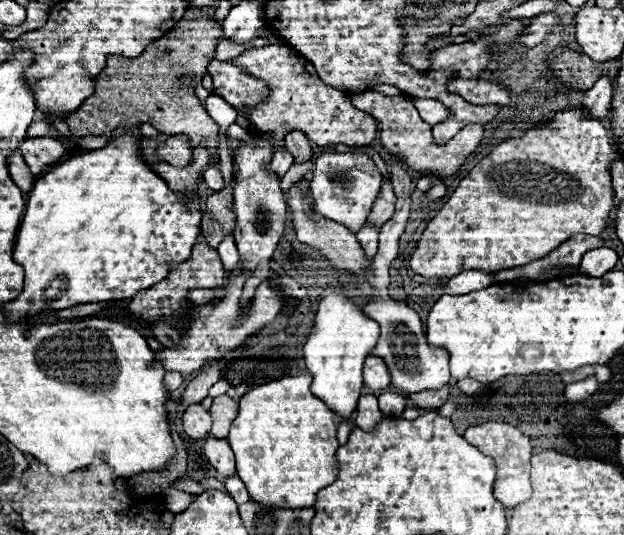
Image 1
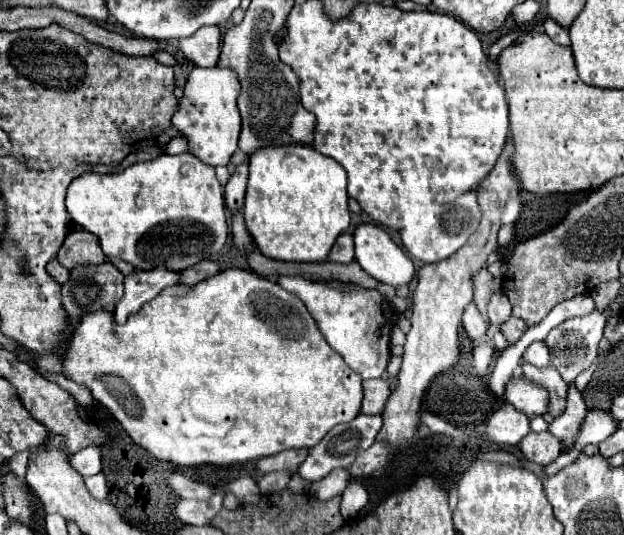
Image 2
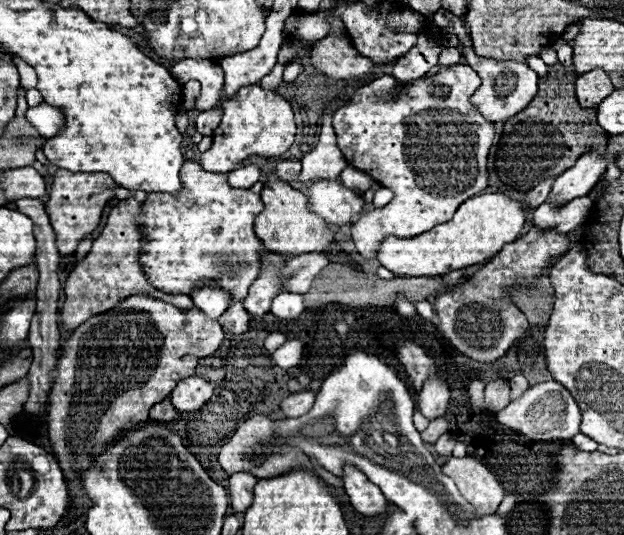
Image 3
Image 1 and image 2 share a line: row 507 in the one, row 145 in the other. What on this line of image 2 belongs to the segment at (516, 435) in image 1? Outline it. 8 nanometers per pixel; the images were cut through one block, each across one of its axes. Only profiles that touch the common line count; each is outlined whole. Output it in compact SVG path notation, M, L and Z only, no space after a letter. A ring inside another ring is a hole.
M506 140L506 146L496 162L496 166L490 170L490 174L478 182L476 196L482 210L482 220L478 230L468 238L468 242L456 250L450 258L426 264L418 270L418 286L412 294L412 330L406 336L404 344L404 356L402 356L402 368L398 372L398 386L390 394L386 408L384 408L384 424L378 434L378 440L390 442L394 448L398 448L404 440L410 440L418 426L420 426L420 402L422 394L428 386L428 382L440 374L442 370L452 368L458 362L458 328L462 322L464 308L474 298L474 274L480 272L486 266L486 260L492 252L498 248L498 230L502 226L502 208L504 204L518 196L520 184L514 176L514 142Z

